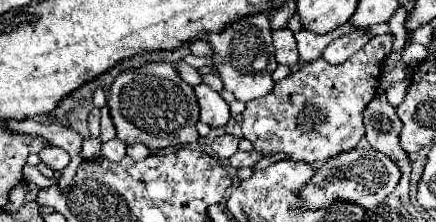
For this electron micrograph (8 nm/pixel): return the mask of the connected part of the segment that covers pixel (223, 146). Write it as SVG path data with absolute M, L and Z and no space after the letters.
M225 134L225 136L215 138L213 144L211 144L211 148L213 148L215 156L219 156L219 158L231 158L231 156L235 154L237 146L239 146L239 140L241 140L241 138L237 138L237 136Z

